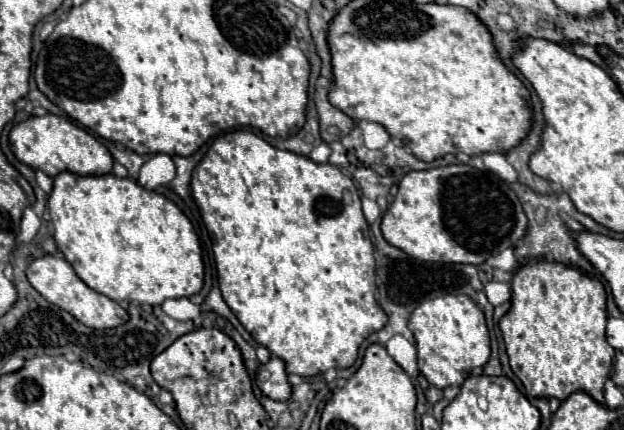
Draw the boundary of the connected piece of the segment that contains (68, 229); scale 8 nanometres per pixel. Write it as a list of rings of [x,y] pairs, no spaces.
[[[64,171],[54,177],[54,191],[48,199],[48,211],[54,225],[54,239],[66,261],[78,277],[94,291],[130,303],[162,305],[166,299],[190,297],[202,289],[204,263],[198,235],[182,209],[156,191],[144,189],[138,181],[106,175],[76,175]]]

